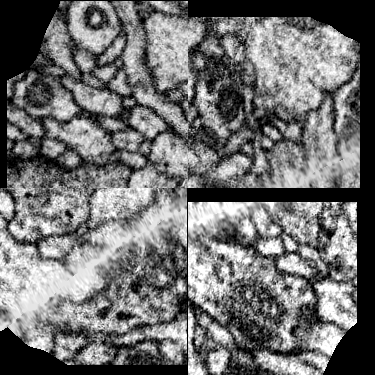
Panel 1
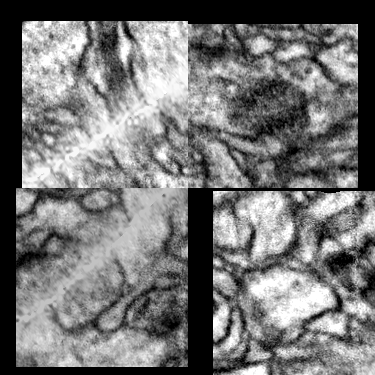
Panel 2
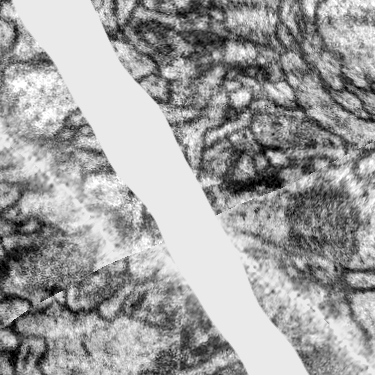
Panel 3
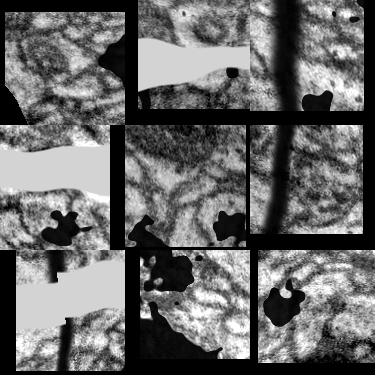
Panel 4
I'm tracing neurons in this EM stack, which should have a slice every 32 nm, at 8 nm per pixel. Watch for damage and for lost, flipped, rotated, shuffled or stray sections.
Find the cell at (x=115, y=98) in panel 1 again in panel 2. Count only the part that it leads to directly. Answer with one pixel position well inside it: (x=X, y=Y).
(x=245, y=374)

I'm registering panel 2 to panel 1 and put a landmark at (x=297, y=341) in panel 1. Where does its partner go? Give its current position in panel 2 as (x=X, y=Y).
(x=328, y=115)

